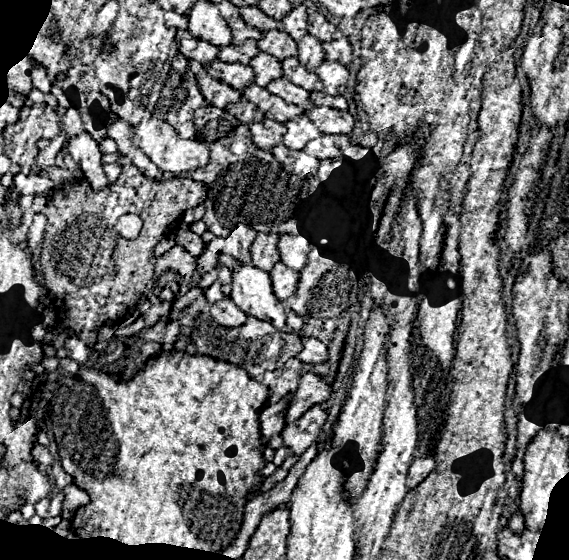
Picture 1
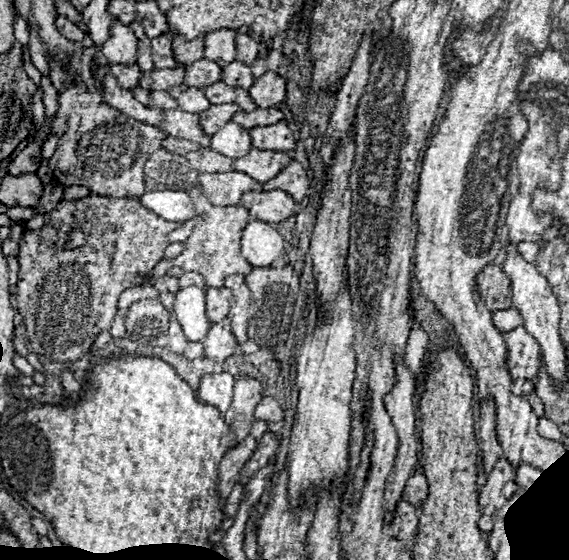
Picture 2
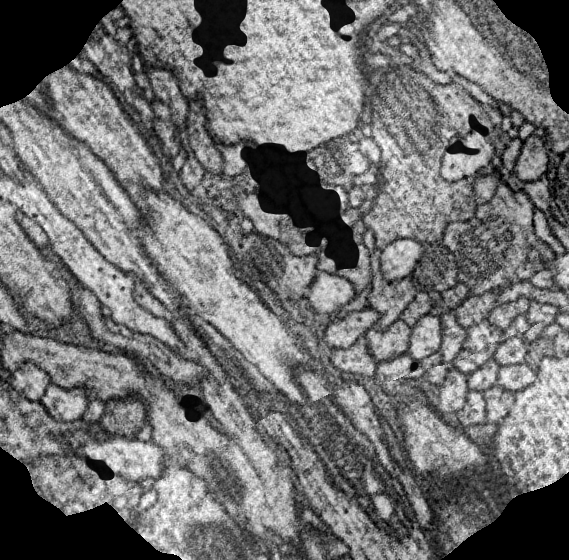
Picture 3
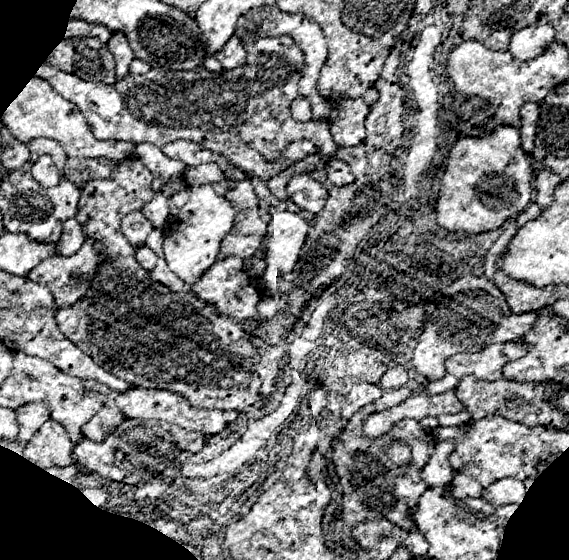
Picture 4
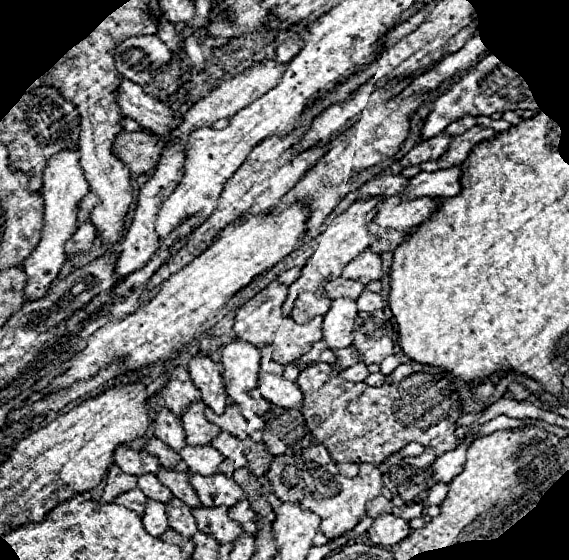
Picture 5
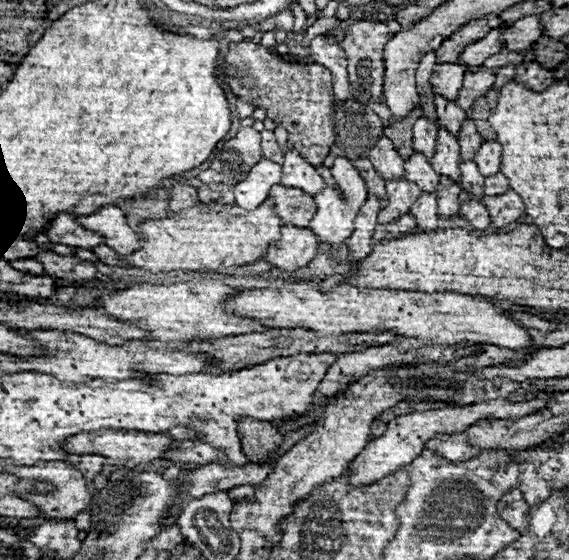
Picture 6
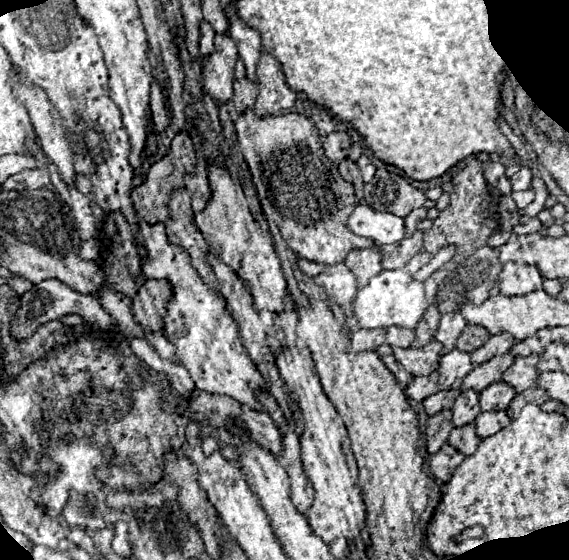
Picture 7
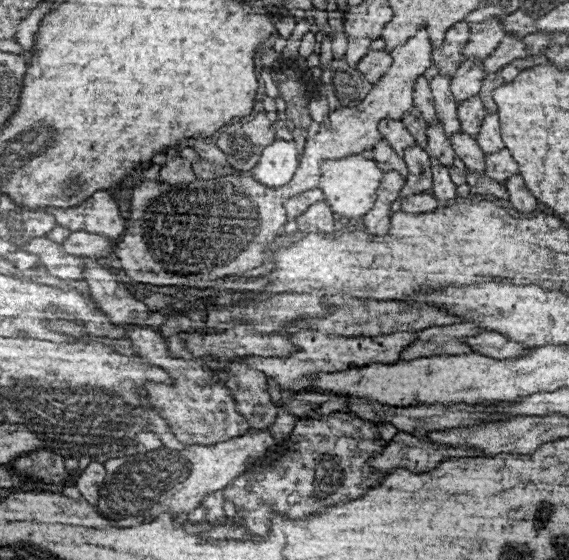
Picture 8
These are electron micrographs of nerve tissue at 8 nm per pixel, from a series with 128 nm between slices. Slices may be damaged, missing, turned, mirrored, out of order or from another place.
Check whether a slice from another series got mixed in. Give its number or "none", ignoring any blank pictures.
4

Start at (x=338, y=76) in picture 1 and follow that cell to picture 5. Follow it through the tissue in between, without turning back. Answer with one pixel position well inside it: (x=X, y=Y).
(x=136, y=461)

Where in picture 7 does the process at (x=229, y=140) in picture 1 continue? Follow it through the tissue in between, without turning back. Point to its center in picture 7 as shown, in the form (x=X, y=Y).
(x=365, y=264)

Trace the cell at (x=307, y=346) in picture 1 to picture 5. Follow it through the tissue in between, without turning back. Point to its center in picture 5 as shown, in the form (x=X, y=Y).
(x=386, y=186)

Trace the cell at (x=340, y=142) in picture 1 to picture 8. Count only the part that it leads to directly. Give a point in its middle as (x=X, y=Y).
(x=419, y=182)

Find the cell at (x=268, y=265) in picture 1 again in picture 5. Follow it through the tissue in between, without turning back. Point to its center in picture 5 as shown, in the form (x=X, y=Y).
(x=337, y=287)

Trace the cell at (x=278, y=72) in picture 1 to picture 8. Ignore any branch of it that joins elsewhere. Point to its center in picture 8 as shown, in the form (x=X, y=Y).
(x=466, y=84)

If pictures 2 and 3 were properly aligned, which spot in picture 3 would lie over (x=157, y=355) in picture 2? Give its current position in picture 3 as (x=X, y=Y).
(x=305, y=141)

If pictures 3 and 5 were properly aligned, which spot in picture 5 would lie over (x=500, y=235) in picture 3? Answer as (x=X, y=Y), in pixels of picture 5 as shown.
(x=314, y=492)

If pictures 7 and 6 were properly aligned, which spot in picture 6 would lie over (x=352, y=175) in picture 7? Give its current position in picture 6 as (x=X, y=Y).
(x=207, y=182)

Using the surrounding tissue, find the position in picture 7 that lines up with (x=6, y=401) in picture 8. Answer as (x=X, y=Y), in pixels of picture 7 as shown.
(x=65, y=70)

